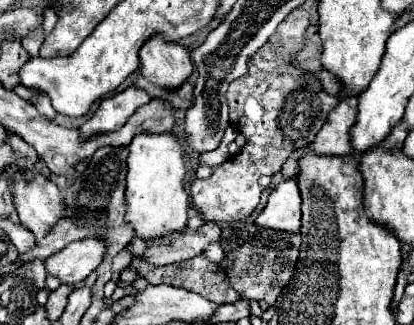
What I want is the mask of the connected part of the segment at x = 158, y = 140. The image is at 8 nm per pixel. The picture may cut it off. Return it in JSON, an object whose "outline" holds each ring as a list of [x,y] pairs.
{"outline":[[[138,133],[128,145],[130,153],[126,159],[126,221],[134,227],[142,239],[184,231],[188,223],[188,193],[184,189],[186,179],[186,153],[180,137],[174,133]]]}

